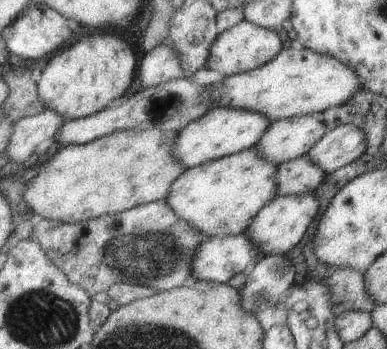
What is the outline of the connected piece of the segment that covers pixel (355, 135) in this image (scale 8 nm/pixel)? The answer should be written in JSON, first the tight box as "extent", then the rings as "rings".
{"extent":[308,124,367,174],"rings":[[[346,124],[327,131],[308,155],[316,166],[322,168],[322,172],[330,174],[360,158],[365,152],[367,150],[364,130]]]}

